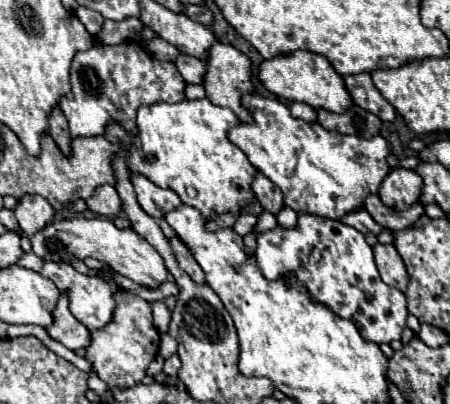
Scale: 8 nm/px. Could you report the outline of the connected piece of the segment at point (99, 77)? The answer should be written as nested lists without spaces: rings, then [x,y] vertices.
[[[125,42],[119,46],[93,46],[77,52],[71,64],[73,98],[63,96],[59,108],[65,112],[71,136],[101,136],[109,118],[117,114],[125,122],[125,130],[133,130],[135,112],[149,102],[181,102],[185,100],[185,80],[177,74],[173,62],[159,62],[141,44]]]

